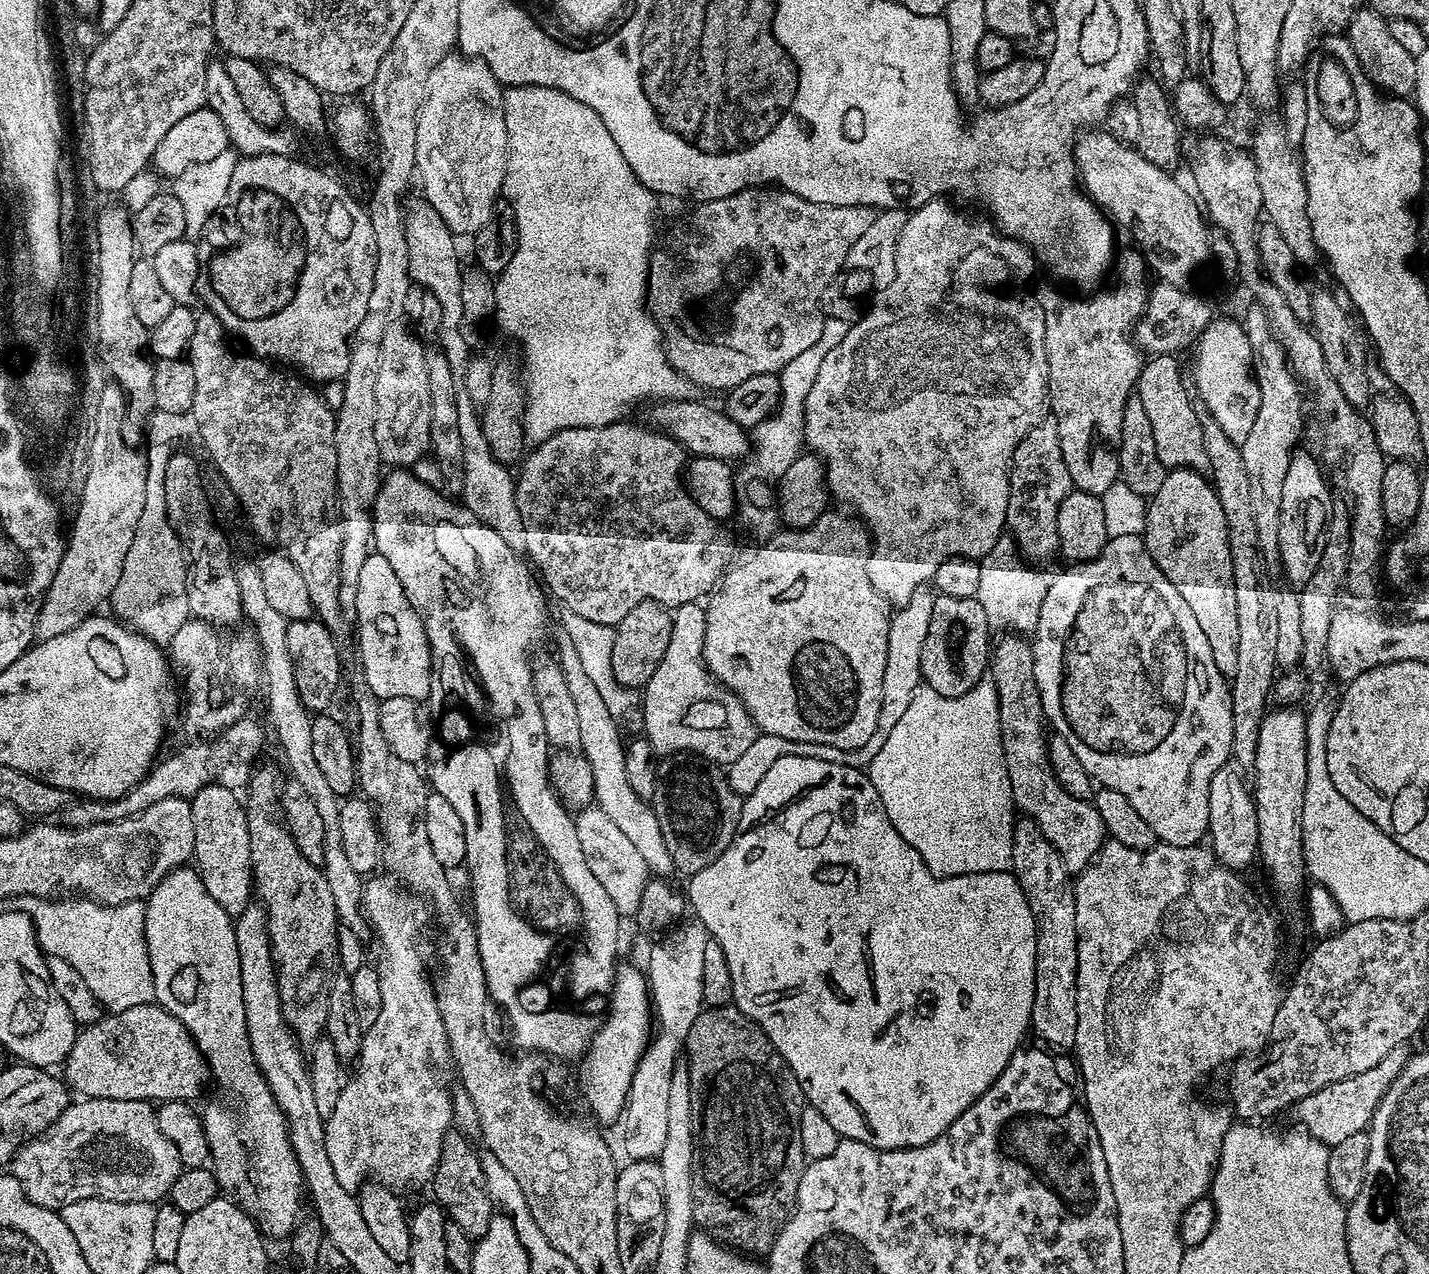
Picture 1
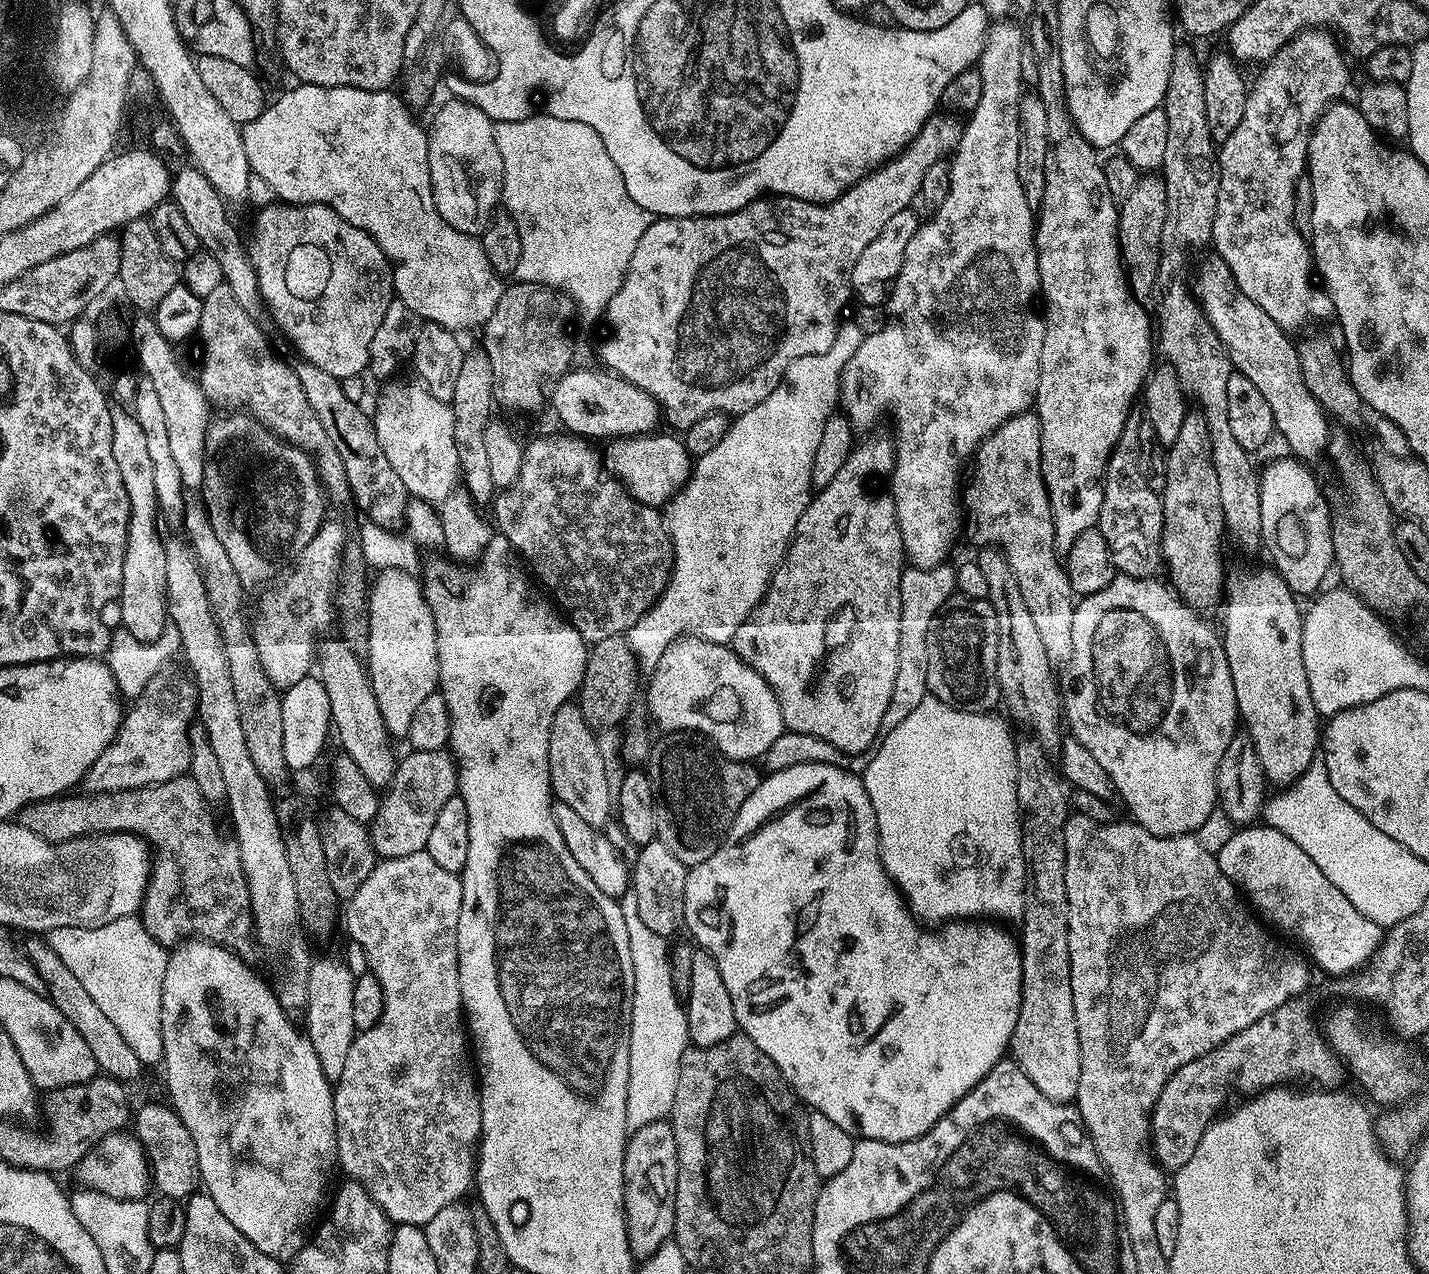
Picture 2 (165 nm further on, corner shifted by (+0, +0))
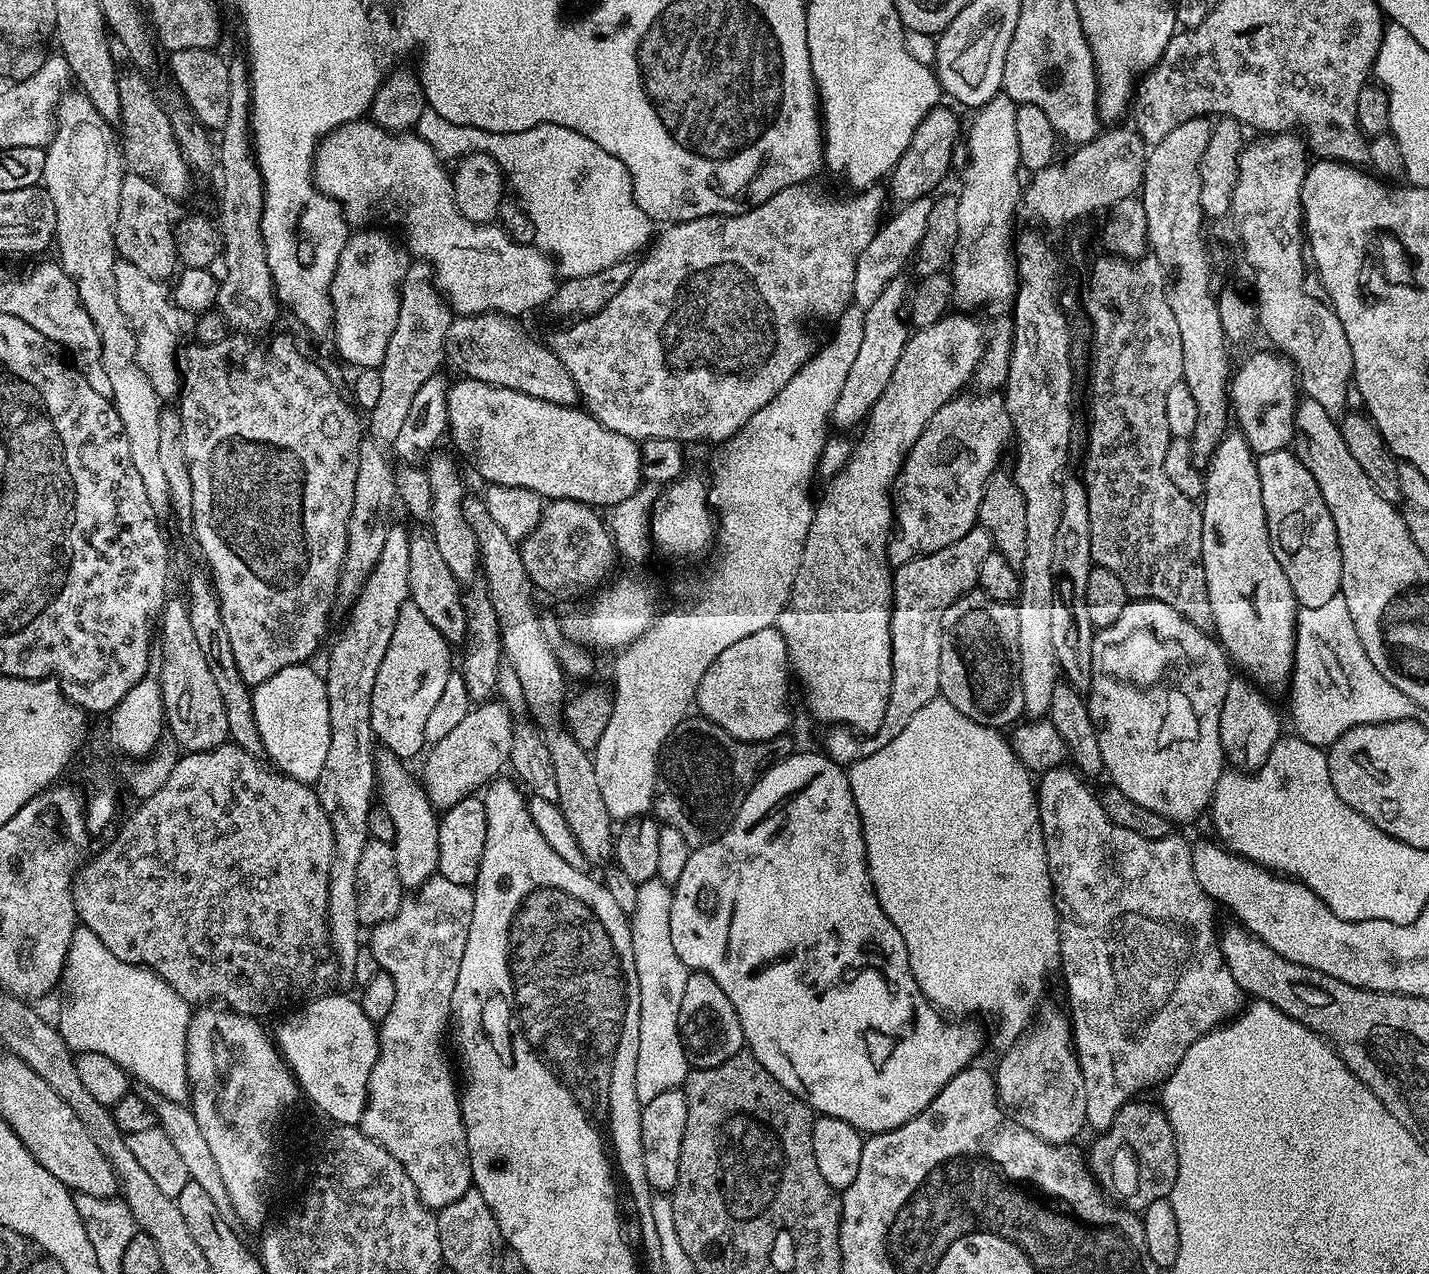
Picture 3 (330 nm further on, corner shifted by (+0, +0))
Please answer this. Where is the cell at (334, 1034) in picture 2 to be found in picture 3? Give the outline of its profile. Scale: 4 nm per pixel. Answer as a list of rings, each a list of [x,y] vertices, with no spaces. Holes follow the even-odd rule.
[[[400,524],[391,525],[386,534],[386,542],[382,542],[382,554],[378,554],[378,562],[369,571],[364,584],[360,587],[360,593],[352,601],[350,605],[352,613],[349,614],[340,637],[332,644],[332,653],[328,656],[328,669],[323,669],[322,672],[326,686],[326,702],[330,702],[330,747],[326,754],[326,762],[322,765],[322,774],[316,779],[314,787],[322,802],[322,810],[326,810],[326,818],[330,818],[330,826],[334,830],[334,858],[330,866],[330,894],[328,895],[328,943],[332,945],[332,955],[339,975],[345,978],[351,978],[354,974],[354,958],[358,958],[358,950],[362,947],[362,940],[360,940],[362,925],[358,918],[356,879],[358,861],[362,858],[362,850],[366,850],[370,839],[368,815],[374,809],[376,787],[376,763],[374,747],[372,748],[374,737],[370,718],[374,678],[378,678],[378,666],[382,666],[382,658],[386,658],[386,646],[390,646],[390,638],[394,638],[394,626],[398,624],[402,609],[409,603],[409,582],[410,532]]]

